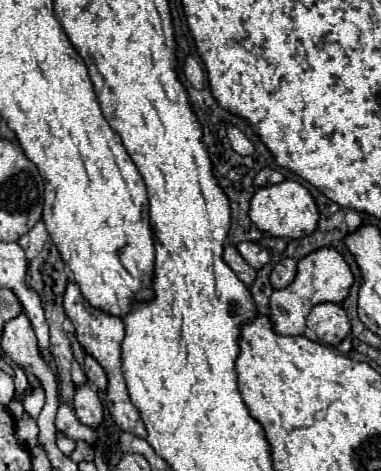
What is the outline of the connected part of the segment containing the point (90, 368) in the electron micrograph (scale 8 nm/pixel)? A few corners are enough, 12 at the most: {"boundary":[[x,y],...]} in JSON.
{"boundary":[[85,356],[83,370],[89,384],[107,390],[107,376],[93,356]]}

